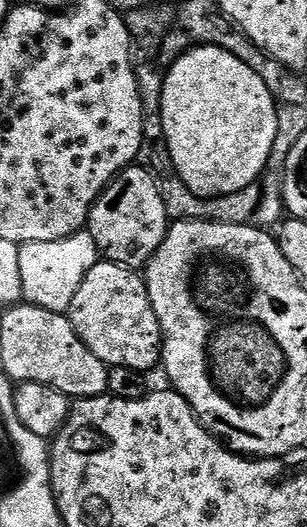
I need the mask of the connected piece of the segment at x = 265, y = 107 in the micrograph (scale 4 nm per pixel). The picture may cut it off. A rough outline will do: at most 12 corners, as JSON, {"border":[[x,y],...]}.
{"border":[[209,44],[159,89],[166,156],[195,195],[265,175],[266,82]]}

